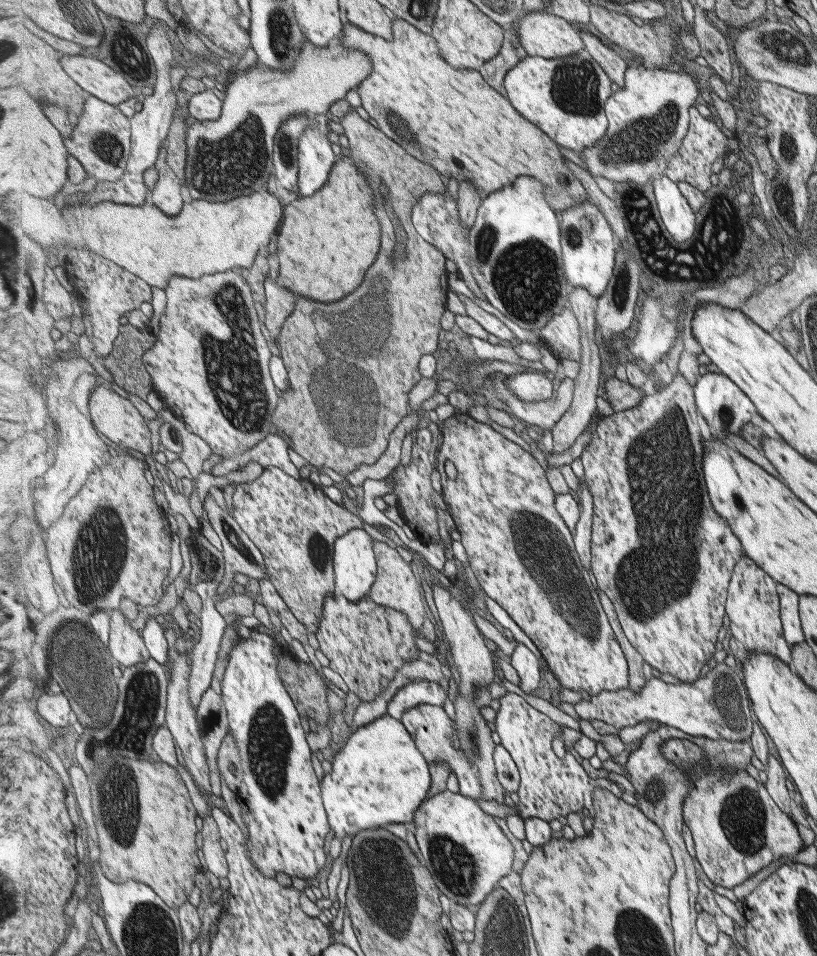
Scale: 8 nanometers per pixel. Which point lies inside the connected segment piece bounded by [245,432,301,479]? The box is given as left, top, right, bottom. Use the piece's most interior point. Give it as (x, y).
(274, 450)

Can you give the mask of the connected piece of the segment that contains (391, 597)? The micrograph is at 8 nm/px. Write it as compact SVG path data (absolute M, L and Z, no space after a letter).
M374 541L374 549L379 559L379 577L376 584L372 587L369 596L383 606L404 612L414 627L423 628L425 624L425 604L423 604L423 590L421 590L421 582L415 578L413 568L409 562L403 560L403 556L391 548L385 542Z

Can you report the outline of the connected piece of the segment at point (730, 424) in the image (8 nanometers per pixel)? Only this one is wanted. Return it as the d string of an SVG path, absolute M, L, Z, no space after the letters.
M707 371L696 380L692 386L695 395L696 410L705 419L705 423L712 430L713 436L716 430L725 430L729 434L737 435L743 424L749 423L751 414L755 414L755 404L751 399L724 374L716 374Z

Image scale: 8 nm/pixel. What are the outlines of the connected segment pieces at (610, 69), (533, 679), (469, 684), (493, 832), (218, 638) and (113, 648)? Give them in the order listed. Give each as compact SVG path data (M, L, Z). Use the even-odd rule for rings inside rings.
M582 28L585 49L587 49L599 64L604 67L605 73L612 79L616 87L626 85L626 73L631 65L626 59L621 58L615 50L605 46L597 36Z
M518 643L511 655L511 664L518 670L521 677L520 688L531 694L541 686L543 680L542 664L540 659L525 646Z
M433 586L433 597L442 622L442 628L451 646L451 660L457 672L459 672L460 683L457 684L457 697L453 706L455 708L455 722L459 727L457 734L457 744L465 751L465 758L473 762L479 768L481 776L481 799L485 801L495 801L504 804L507 790L501 785L496 770L496 745L491 738L491 728L487 726L487 721L483 718L481 710L483 706L489 706L492 699L490 689L495 674L495 662L493 654L485 644L483 634L479 632L473 616L461 606L461 601L457 600L445 587Z
M449 790L431 796L417 809L413 824L426 866L451 902L477 909L499 888L499 880L513 872L515 845L473 798Z
M200 581L195 583L195 590L203 596L203 612L199 614L199 620L203 620L203 626L200 626L200 635L196 638L190 659L192 660L192 673L190 674L190 697L196 708L202 701L203 695L212 687L213 672L219 660L219 652L221 652L221 642L225 638L227 632L227 622L223 615L215 608L215 596L217 596L217 582Z
M120 609L110 611L112 615L110 641L108 647L117 662L125 666L135 666L147 662L152 656L142 631L135 630L132 621Z

